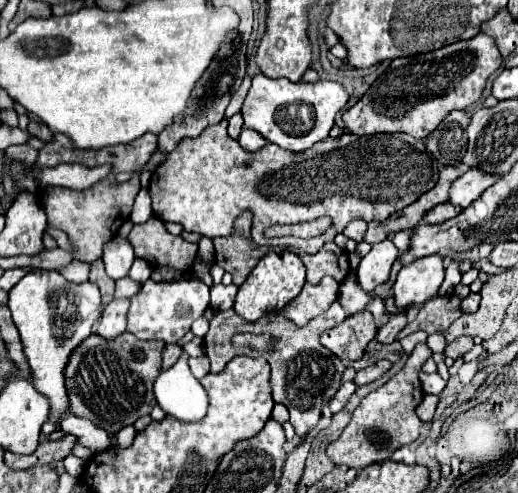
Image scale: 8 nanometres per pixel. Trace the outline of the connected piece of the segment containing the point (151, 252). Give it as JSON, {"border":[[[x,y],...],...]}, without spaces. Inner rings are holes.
{"border":[[[155,216],[143,224],[135,224],[129,232],[129,242],[135,246],[135,256],[147,260],[153,268],[169,266],[181,271],[192,266],[198,249],[196,243],[169,234]]]}

